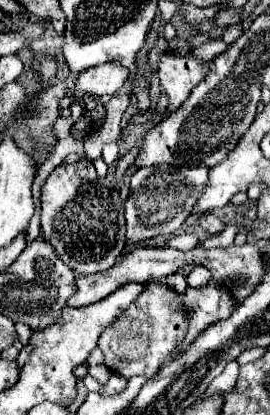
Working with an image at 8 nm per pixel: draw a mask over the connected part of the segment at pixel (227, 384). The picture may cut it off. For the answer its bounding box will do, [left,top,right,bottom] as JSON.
[206,361,238,395]

